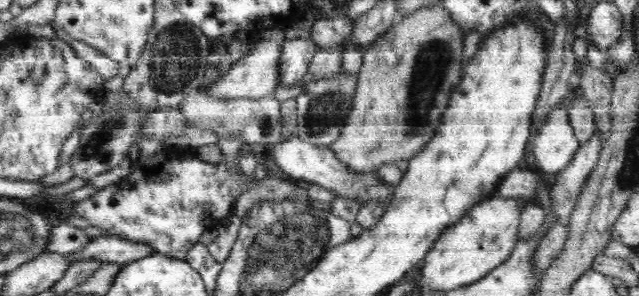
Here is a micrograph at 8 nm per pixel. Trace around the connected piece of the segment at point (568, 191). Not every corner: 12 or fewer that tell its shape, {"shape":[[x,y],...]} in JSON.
{"shape":[[593,136],[556,174],[552,210],[565,223],[598,162],[603,142]]}

